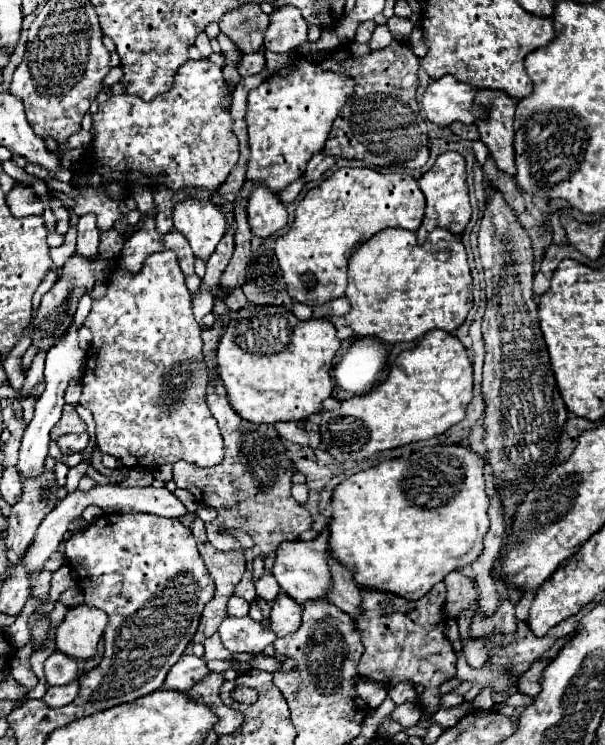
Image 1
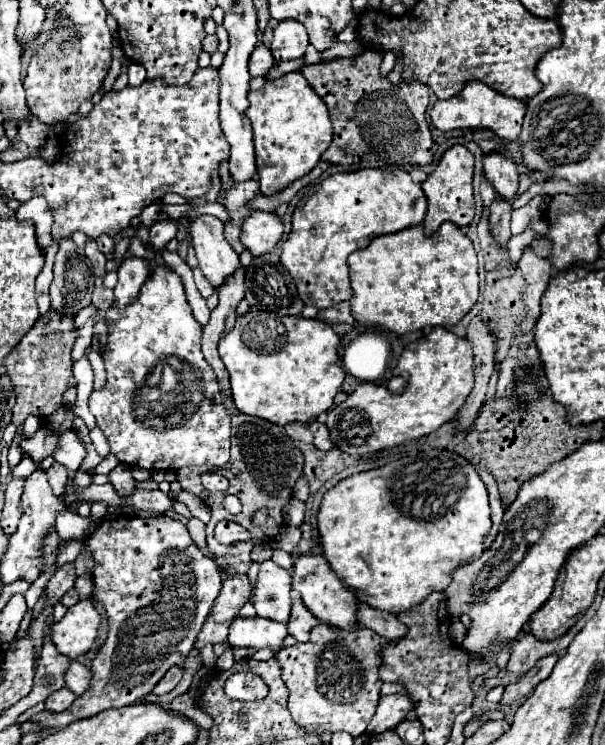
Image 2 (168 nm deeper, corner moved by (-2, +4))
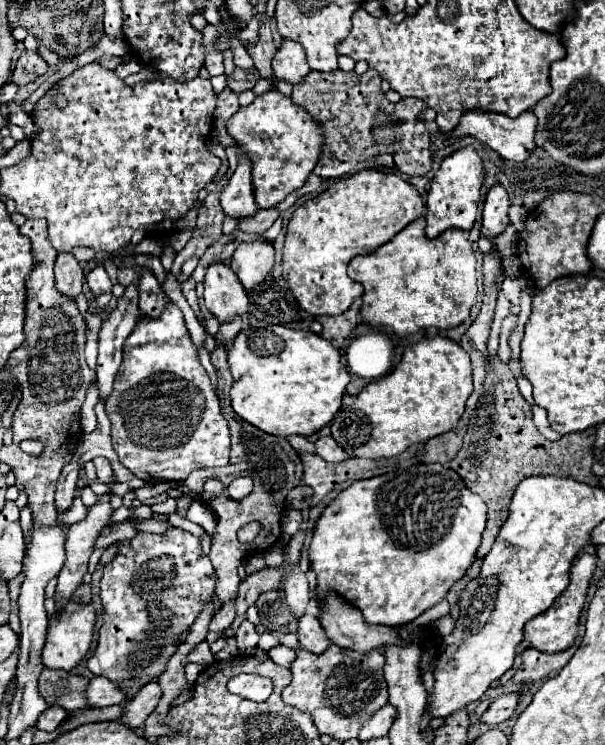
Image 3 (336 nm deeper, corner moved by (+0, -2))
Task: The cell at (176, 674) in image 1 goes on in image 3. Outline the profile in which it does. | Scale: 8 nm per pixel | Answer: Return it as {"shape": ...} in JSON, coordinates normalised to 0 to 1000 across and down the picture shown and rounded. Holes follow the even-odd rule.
{"shape":[[[245,915],[235,926],[228,926],[228,932],[221,932],[221,937],[215,937],[215,942],[205,945],[205,956],[195,969],[212,972],[212,977],[235,974],[238,966],[255,956],[264,934],[264,921],[258,915]]]}

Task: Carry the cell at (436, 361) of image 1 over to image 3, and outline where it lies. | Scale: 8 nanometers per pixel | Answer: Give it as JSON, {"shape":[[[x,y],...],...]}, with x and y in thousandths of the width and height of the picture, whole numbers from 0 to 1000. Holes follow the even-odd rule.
{"shape":[[[734,451],[701,454],[668,470],[661,489],[638,507],[612,513],[585,534],[582,545],[555,556],[545,569],[549,585],[579,612],[658,612],[681,596],[747,577],[782,522],[780,486],[770,470]]]}

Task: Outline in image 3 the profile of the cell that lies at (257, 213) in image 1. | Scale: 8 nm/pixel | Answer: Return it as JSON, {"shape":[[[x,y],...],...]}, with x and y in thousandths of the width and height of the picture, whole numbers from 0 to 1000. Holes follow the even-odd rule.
{"shape":[[[440,322],[403,325],[390,333],[380,360],[407,389],[417,389],[440,376],[453,357],[453,330]]]}

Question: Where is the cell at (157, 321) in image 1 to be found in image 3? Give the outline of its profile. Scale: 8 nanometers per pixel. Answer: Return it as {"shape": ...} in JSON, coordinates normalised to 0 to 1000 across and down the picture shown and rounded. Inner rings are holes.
{"shape":[[[278,405],[274,416],[268,419],[264,427],[258,430],[248,430],[248,427],[231,427],[221,446],[212,451],[208,456],[208,464],[205,464],[205,483],[202,483],[202,491],[198,491],[198,499],[192,505],[192,523],[188,529],[175,537],[175,556],[185,566],[185,596],[188,596],[188,604],[195,607],[195,615],[198,620],[228,642],[235,644],[261,644],[261,647],[281,647],[281,644],[291,644],[291,647],[301,647],[311,642],[314,634],[327,631],[327,628],[354,628],[354,626],[374,626],[377,623],[377,609],[380,609],[380,577],[377,577],[377,566],[374,561],[367,558],[364,553],[364,540],[360,540],[360,532],[354,529],[350,523],[350,515],[347,515],[347,507],[340,502],[340,497],[334,494],[331,483],[324,481],[324,464],[317,462],[314,456],[314,448],[311,448],[311,440],[304,435],[304,424],[298,419],[298,413],[291,413],[291,408]],[[198,515],[212,515],[215,521],[212,523],[202,523]]]}

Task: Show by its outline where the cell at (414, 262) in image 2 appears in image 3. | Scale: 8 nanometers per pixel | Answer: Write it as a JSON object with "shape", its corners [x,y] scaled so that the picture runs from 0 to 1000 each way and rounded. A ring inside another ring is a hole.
{"shape":[[[688,293],[645,325],[575,354],[575,370],[602,384],[598,427],[612,438],[645,440],[658,451],[694,440],[750,440],[764,435],[787,405],[787,346],[767,309],[744,306],[711,322],[701,314],[704,293]]]}

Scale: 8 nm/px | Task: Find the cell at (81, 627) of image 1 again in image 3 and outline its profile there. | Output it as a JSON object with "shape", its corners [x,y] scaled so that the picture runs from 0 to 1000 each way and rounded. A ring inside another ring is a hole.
{"shape":[[[152,811],[112,824],[102,821],[79,840],[69,889],[86,899],[119,899],[145,875],[159,838],[159,819]]]}

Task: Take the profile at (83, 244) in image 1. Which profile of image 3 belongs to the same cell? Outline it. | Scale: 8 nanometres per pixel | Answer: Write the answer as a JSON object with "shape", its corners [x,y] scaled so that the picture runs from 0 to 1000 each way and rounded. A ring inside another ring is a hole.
{"shape":[[[159,357],[145,368],[145,387],[155,395],[155,400],[162,400],[165,395],[185,389],[185,379],[182,379],[182,373],[179,373],[179,368],[175,368],[175,362],[169,357]]]}

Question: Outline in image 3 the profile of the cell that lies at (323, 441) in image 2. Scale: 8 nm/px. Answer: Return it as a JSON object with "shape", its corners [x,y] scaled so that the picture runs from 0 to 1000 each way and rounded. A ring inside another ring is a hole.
{"shape":[[[549,585],[529,588],[529,591],[522,593],[522,609],[532,612],[539,620],[549,620],[549,623],[559,623],[559,620],[579,615],[579,612],[555,596],[555,591],[552,591]]]}

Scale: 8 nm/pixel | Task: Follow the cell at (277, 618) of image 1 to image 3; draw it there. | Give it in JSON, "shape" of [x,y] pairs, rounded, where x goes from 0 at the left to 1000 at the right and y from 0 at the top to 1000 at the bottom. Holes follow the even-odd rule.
{"shape":[[[509,824],[493,832],[493,859],[496,859],[496,867],[516,878],[532,878],[549,864],[529,832]]]}

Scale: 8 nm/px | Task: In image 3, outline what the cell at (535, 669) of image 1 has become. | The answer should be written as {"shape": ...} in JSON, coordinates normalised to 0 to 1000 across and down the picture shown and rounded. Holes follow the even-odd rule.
{"shape":[[[833,932],[833,934],[820,937],[807,948],[807,953],[793,961],[793,969],[800,969],[800,972],[826,972],[826,969],[840,966],[850,958],[853,945],[856,945],[856,932]]]}

